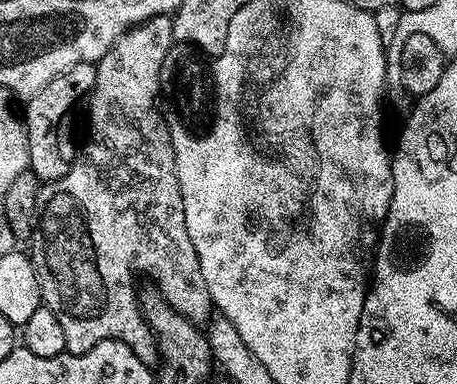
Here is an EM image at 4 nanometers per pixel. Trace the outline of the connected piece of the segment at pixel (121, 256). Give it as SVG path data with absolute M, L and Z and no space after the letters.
M154 16L119 36L117 42L102 55L101 60L97 61L96 86L90 91L88 101L90 137L87 138L86 145L83 148L81 145L80 151L75 155L74 162L70 165L68 174L64 174L64 178L43 183L38 189L36 227L32 243L29 245L31 248L28 248L28 255L34 262L43 305L48 310L52 310L52 314L56 314L56 319L60 321L60 327L64 329L66 352L71 356L79 356L92 350L92 346L96 346L102 340L119 340L124 346L128 346L128 350L132 350L132 354L136 354L140 362L147 366L159 363L158 340L154 336L154 331L146 325L146 320L142 317L140 292L139 289L134 289L134 279L137 276L151 276L155 284L153 287L158 295L166 300L172 310L191 320L194 325L205 325L212 316L212 301L208 294L208 286L204 282L204 274L200 270L200 262L196 258L196 250L188 238L188 230L184 222L184 202L178 189L178 173L174 171L170 126L167 117L164 118L157 112L158 96L160 97L160 66L164 66L164 54L168 54L173 43L175 43L174 21L170 16Z

